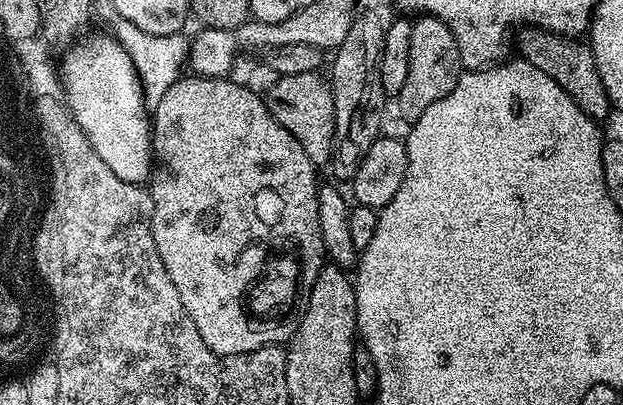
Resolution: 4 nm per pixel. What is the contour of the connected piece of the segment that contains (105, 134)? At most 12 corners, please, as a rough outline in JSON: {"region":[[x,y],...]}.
{"region":[[113,35],[59,61],[63,102],[115,177],[155,160],[141,79]]}

